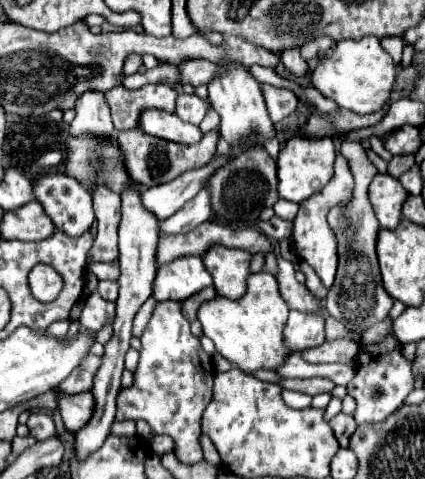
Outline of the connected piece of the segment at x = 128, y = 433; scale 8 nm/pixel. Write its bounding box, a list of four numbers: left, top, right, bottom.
[110,422,136,438]

